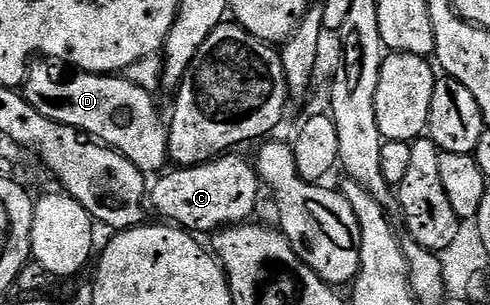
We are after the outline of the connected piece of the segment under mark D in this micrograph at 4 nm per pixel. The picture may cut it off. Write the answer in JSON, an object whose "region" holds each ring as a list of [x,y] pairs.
{"region":[[[38,58],[26,72],[24,95],[28,103],[44,114],[44,118],[72,126],[99,144],[116,149],[141,172],[158,174],[167,167],[165,164],[168,164],[170,154],[167,121],[158,113],[158,104],[151,92],[136,86],[125,75],[79,71],[72,74],[68,64]]]}

